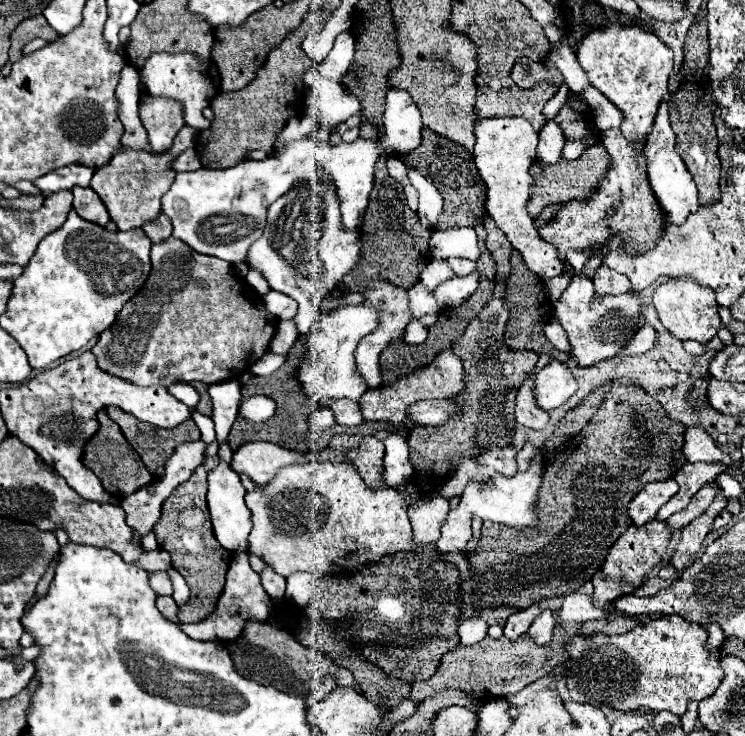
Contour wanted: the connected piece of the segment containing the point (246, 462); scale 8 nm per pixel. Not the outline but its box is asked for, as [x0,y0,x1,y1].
[230,442,304,484]

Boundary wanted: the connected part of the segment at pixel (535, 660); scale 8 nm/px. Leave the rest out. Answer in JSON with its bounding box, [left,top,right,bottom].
[410,616,640,702]

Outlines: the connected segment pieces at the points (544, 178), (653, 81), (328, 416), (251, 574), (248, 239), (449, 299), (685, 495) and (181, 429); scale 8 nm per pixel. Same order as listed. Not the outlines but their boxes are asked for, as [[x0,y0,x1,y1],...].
[[528,142,610,218],[574,24,672,148],[308,408,336,440],[180,552,272,640],[162,88,422,262],[434,272,478,308],[656,462,726,520],[106,406,200,478]]

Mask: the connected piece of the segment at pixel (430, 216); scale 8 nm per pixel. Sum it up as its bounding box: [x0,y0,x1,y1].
[408,166,442,228]

